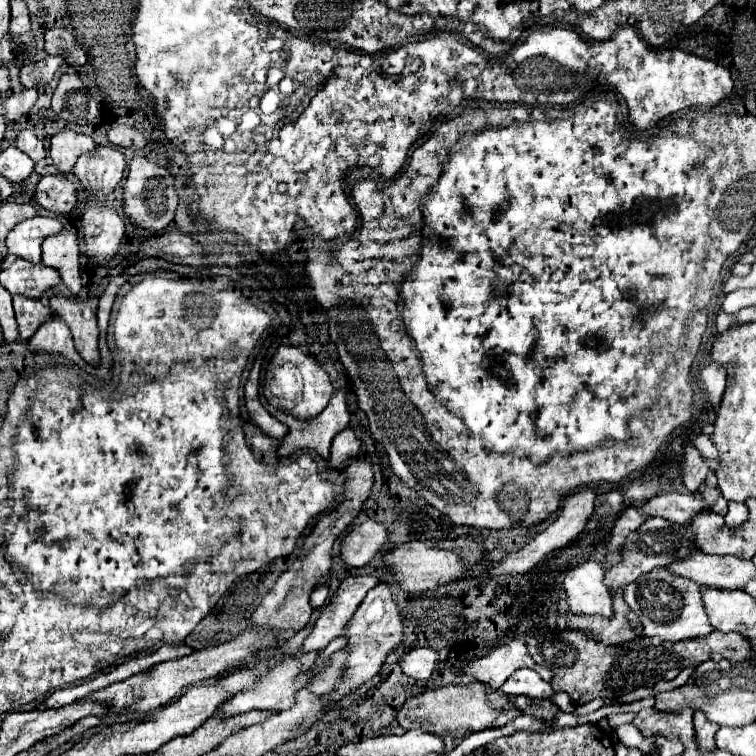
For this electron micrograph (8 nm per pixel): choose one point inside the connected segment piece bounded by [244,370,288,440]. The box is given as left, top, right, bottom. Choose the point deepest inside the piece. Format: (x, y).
(261, 416)

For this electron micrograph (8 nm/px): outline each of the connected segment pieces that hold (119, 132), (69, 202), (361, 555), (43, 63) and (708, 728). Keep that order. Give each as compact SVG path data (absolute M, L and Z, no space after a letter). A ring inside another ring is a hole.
M112 124L108 130L108 140L116 146L126 146L126 148L144 148L146 146L146 136L128 124Z
M46 174L36 186L36 200L54 214L68 214L76 206L76 184L64 174Z
M368 520L360 526L356 526L344 540L342 540L342 560L348 566L366 566L370 564L376 554L384 548L384 544L390 540L390 530L376 520Z
M46 54L42 60L22 66L20 80L22 80L24 88L36 88L36 86L42 86L42 84L50 82L52 76L56 74L56 70L62 66L62 62L64 62L62 56Z
M702 712L694 714L694 732L696 732L696 744L702 752L710 752L716 748L714 744L714 734L718 730L718 724L712 724L706 720Z

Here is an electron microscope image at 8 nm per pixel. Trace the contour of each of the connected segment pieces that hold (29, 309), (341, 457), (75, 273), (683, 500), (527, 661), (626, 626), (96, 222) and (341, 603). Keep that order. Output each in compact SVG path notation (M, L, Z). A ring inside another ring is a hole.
M16 294L12 298L14 298L14 312L16 312L20 340L26 342L34 336L36 328L52 314L52 310L36 298L26 298L26 296L20 296L20 294Z
M346 428L344 432L340 432L334 440L332 440L332 452L330 452L330 460L328 466L338 468L344 460L356 458L360 452L360 442L354 434L352 428Z
M62 230L56 236L48 236L42 242L42 262L60 272L62 282L74 296L80 292L80 246L74 232Z
M668 492L654 496L646 504L642 504L642 508L644 512L648 512L648 516L664 516L666 520L672 520L676 524L688 524L692 522L692 516L708 510L708 502L700 494Z
M512 640L508 644L494 648L488 656L470 662L464 668L464 672L476 676L478 682L490 684L492 688L500 688L512 676L512 672L516 672L520 668L530 668L530 670L538 672L544 682L552 680L552 672L538 666L532 660L532 656L528 654L528 648L522 640Z
M618 588L616 594L613 595L614 618L596 620L596 618L586 618L586 616L574 616L568 620L568 628L580 630L584 634L588 632L588 636L594 636L598 642L604 642L608 646L634 640L636 632L632 632L630 622L638 618L624 602L623 592L622 588Z
M90 206L82 216L86 254L92 256L94 262L106 264L118 254L124 230L124 216L112 206Z
M368 574L346 578L338 588L336 598L332 596L330 602L322 608L322 614L320 614L312 634L306 638L302 650L304 652L320 650L336 636L342 636L346 632L346 626L348 626L350 618L354 616L356 608L360 606L360 602L368 594L368 590L378 586L378 582L380 582L378 576L368 576Z

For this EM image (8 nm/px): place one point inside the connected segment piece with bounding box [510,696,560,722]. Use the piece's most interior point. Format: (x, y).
(546, 709)

